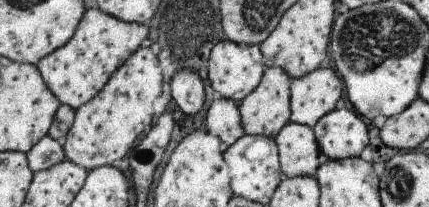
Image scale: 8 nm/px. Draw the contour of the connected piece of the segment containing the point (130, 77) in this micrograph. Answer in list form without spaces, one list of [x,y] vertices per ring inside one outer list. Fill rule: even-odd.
[[[140,47],[87,103],[76,109],[73,125],[63,147],[67,159],[91,171],[123,159],[145,127],[153,121],[153,103],[161,95],[162,73],[151,47]]]

